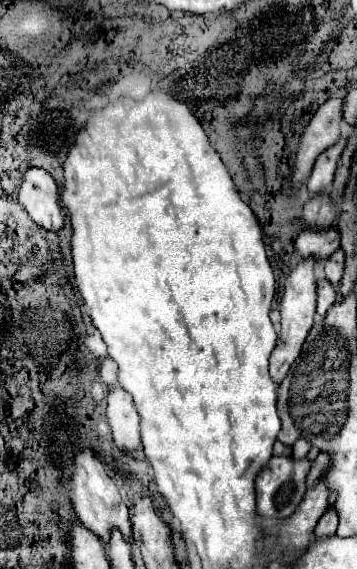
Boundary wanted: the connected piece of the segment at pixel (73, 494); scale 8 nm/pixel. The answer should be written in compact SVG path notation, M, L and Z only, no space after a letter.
M84 449L76 453L74 465L72 465L72 477L70 477L70 501L78 513L78 519L86 529L90 529L94 535L98 535L108 547L110 533L118 529L124 535L124 541L130 541L132 537L132 521L130 521L130 509L126 503L126 497L122 495L118 483L110 477L100 457L96 457L90 449Z

